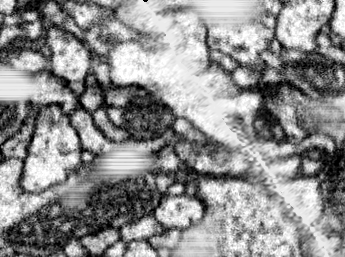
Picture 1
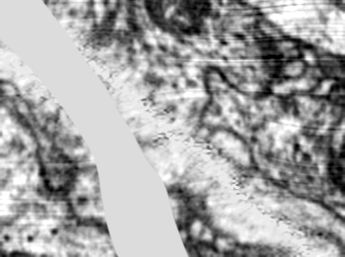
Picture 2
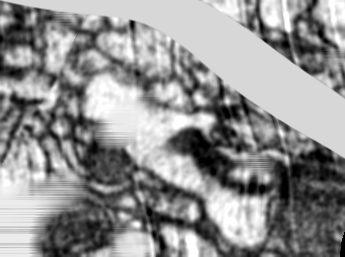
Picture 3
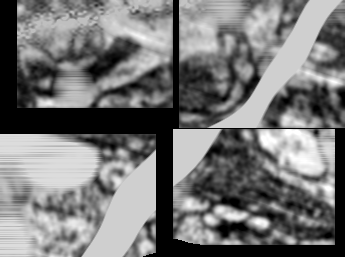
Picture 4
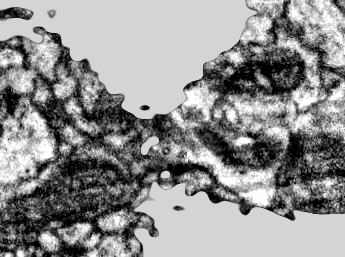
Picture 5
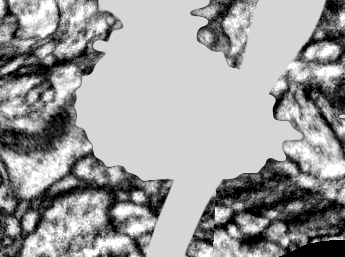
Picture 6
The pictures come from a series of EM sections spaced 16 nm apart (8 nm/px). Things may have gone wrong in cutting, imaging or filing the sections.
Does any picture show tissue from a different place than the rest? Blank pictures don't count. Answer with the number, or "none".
2

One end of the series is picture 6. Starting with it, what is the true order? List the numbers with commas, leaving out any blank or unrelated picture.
6, 5, 4, 3, 1

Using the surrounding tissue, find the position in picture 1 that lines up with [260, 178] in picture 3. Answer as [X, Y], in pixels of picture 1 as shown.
[306, 167]

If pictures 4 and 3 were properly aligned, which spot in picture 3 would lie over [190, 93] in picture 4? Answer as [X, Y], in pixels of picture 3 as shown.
[107, 167]

